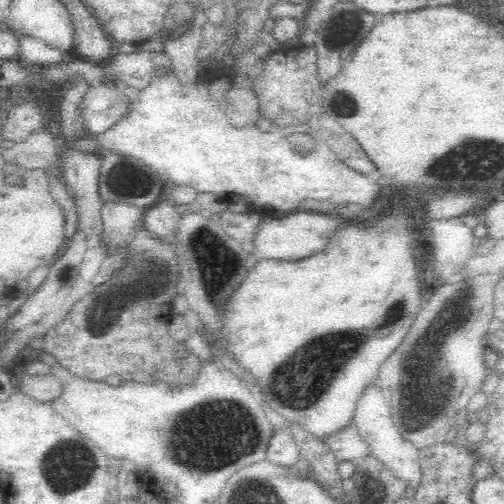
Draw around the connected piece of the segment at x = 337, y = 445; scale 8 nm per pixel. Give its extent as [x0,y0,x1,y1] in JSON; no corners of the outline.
[325,422,368,463]

